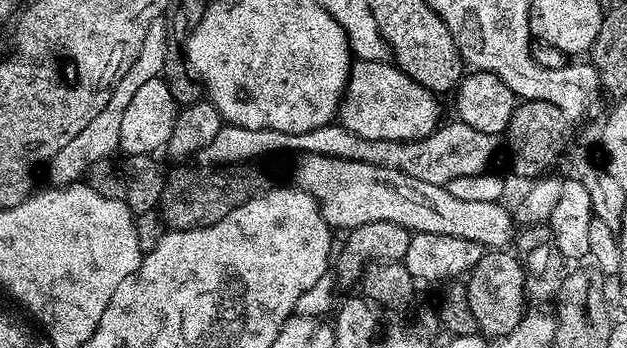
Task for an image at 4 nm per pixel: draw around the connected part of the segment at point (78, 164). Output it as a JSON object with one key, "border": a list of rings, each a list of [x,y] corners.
{"border":[[[160,19],[152,22],[148,34],[144,34],[140,54],[136,54],[136,62],[132,62],[128,74],[124,74],[124,78],[120,78],[120,82],[116,82],[116,86],[110,89],[110,97],[104,110],[100,110],[100,114],[96,114],[96,118],[92,118],[92,122],[88,122],[88,126],[84,126],[84,130],[76,134],[76,138],[72,138],[72,142],[68,142],[68,146],[64,146],[60,154],[56,154],[48,161],[51,185],[65,186],[79,183],[89,172],[91,166],[96,162],[113,157],[115,155],[113,152],[119,151],[120,121],[124,118],[124,110],[128,107],[128,101],[132,99],[132,94],[136,94],[136,90],[140,90],[140,86],[144,86],[144,82],[152,82],[161,77],[164,58],[168,54],[169,41],[170,29],[167,21]]]}

